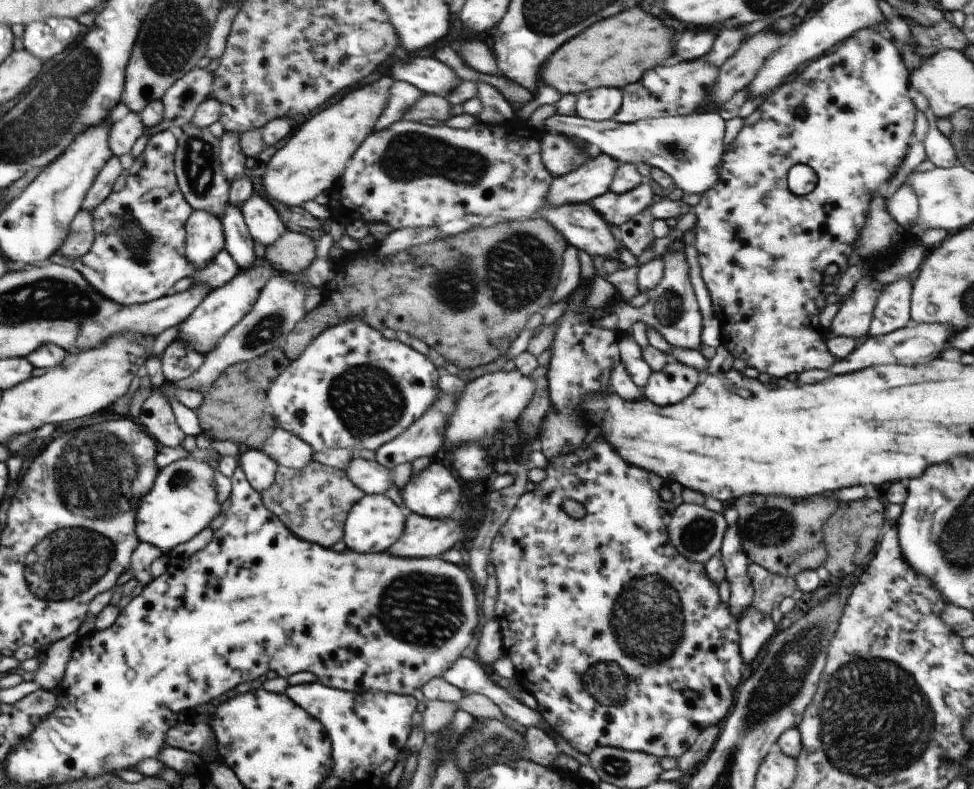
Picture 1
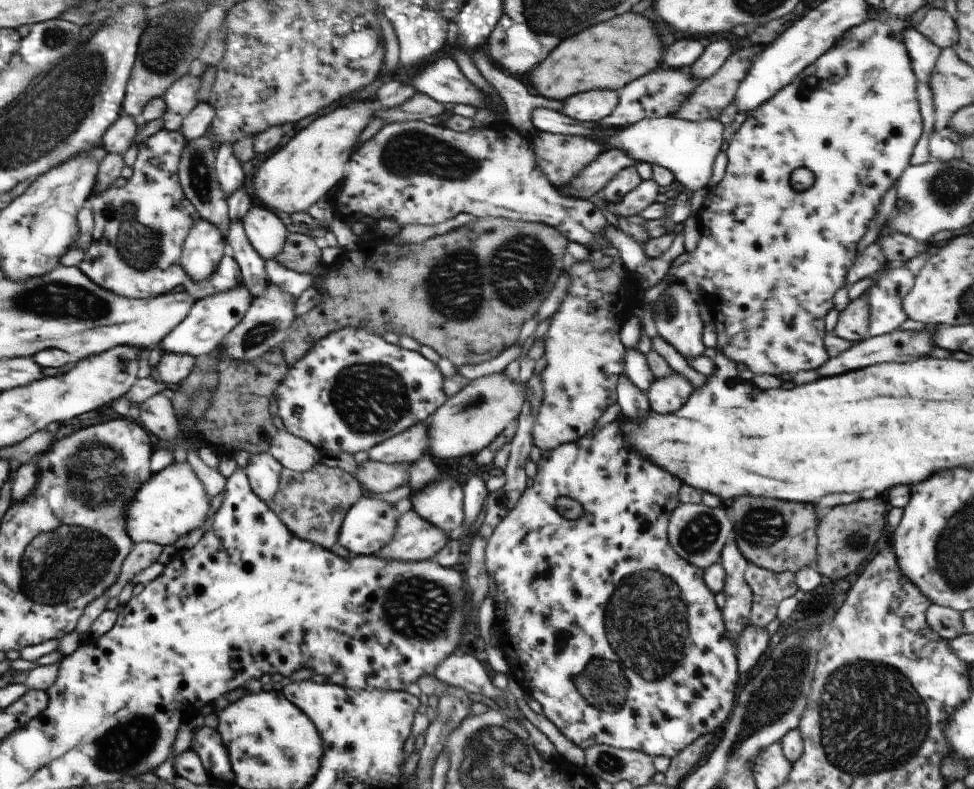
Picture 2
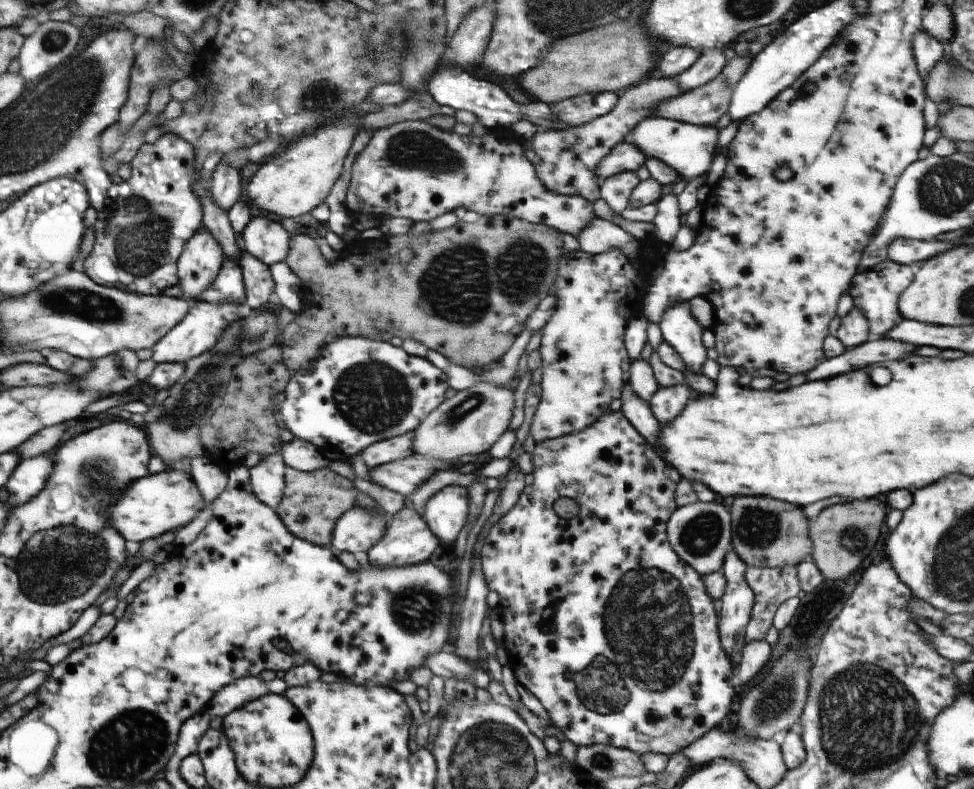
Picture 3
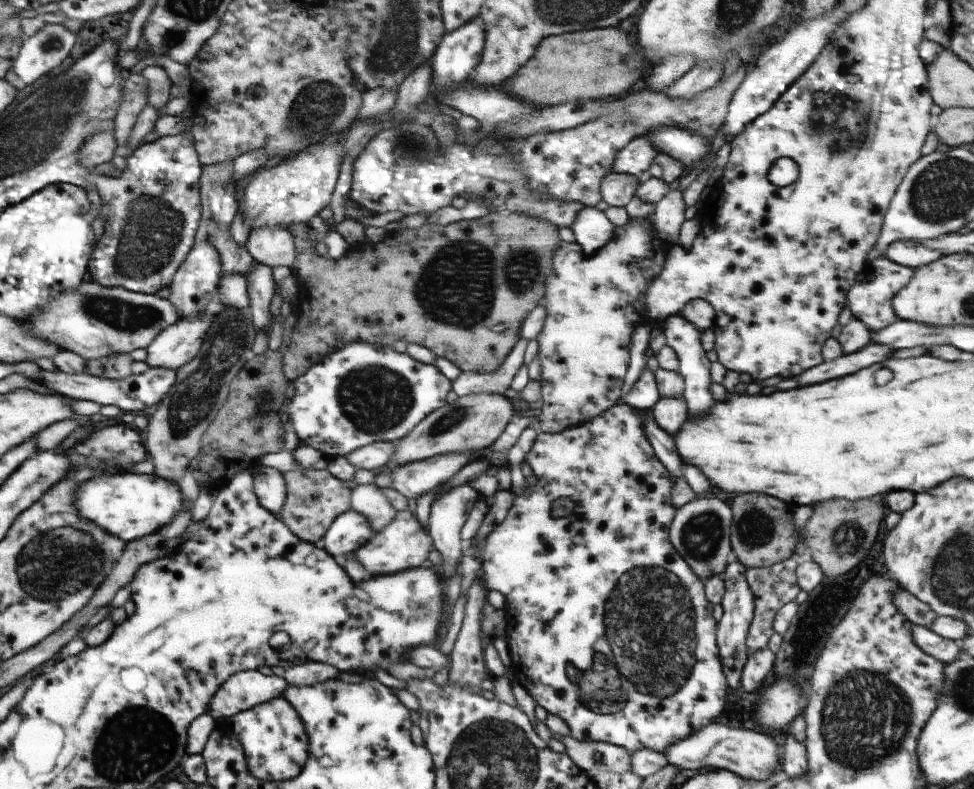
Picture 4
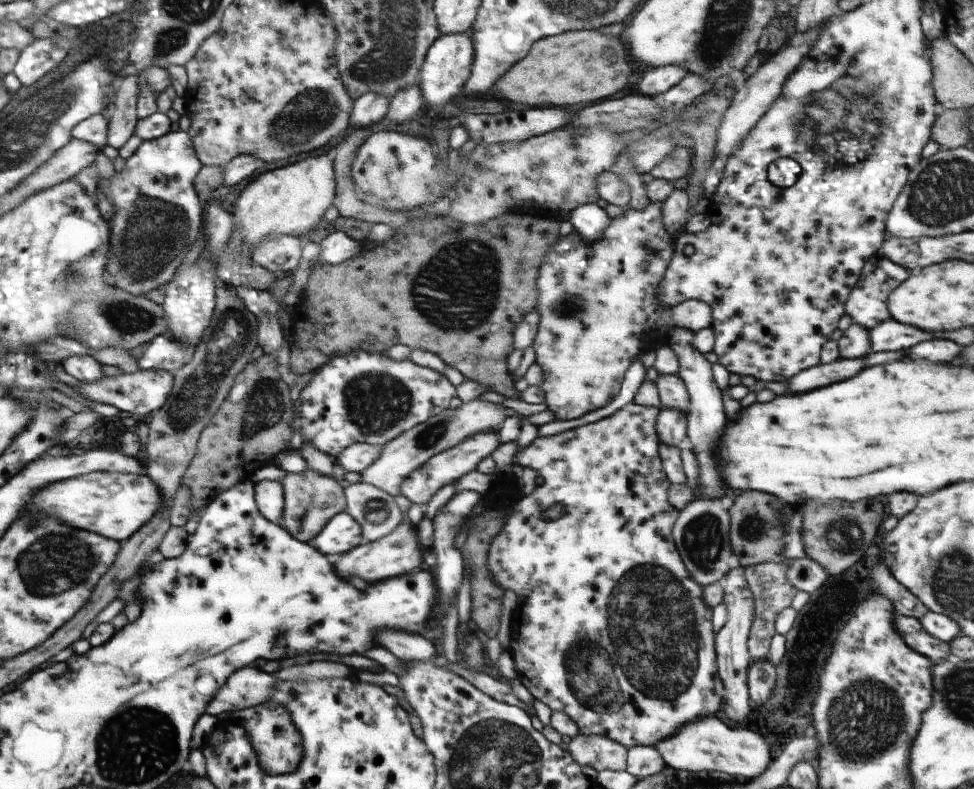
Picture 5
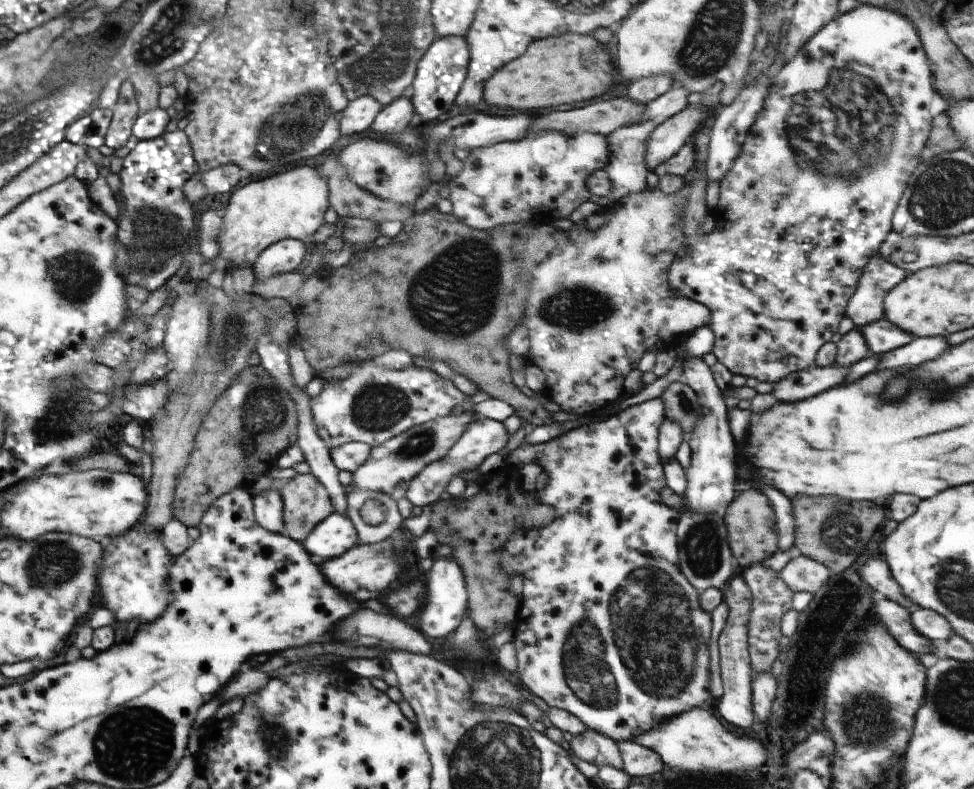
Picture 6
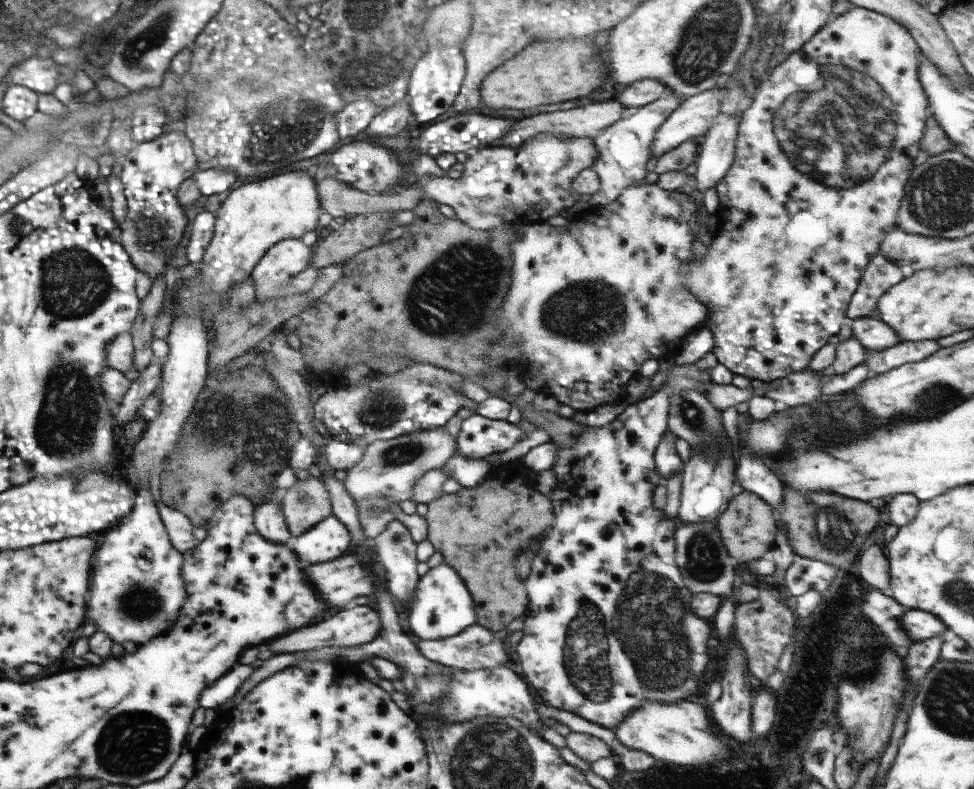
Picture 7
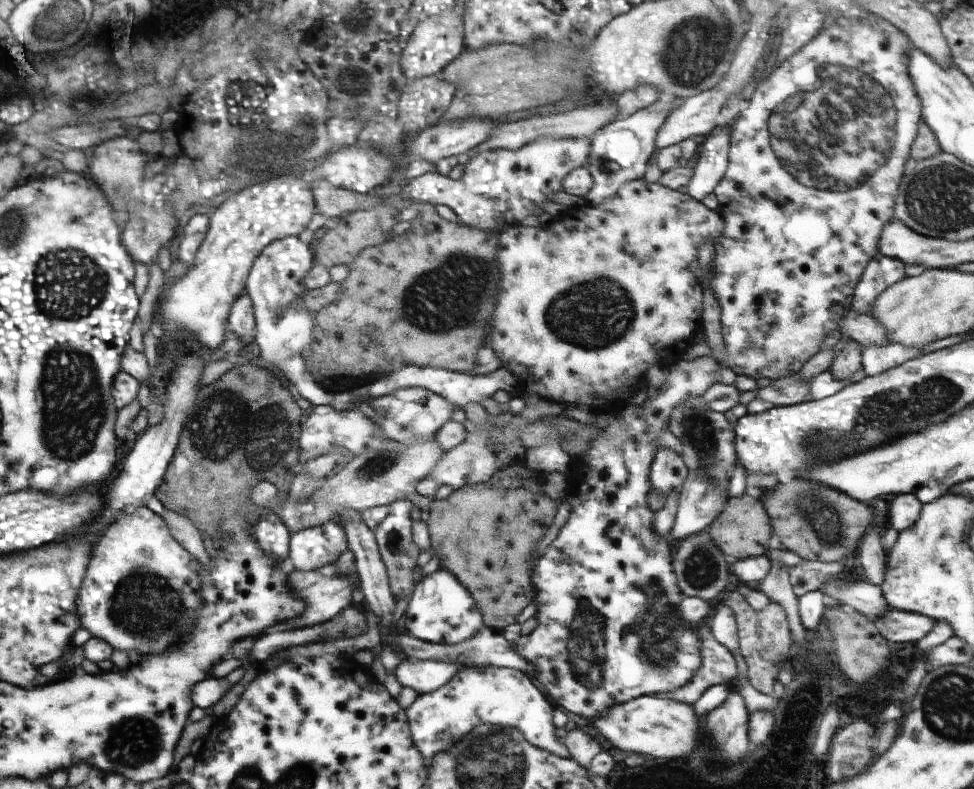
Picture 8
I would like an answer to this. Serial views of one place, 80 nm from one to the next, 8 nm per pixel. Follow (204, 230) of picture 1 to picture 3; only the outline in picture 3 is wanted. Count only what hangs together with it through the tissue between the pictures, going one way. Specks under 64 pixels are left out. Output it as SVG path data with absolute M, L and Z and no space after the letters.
M195 231L183 244L176 260L178 284L182 296L191 304L201 291L215 278L222 265L224 252L219 243L207 231Z

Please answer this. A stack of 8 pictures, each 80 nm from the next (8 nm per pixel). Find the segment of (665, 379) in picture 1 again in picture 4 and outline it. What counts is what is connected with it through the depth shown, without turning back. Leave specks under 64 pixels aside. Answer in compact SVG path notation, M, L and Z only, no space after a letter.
M681 395L661 397L650 408L653 420L657 426L664 430L674 440L674 434L678 433L681 424L684 423L688 412L686 402Z

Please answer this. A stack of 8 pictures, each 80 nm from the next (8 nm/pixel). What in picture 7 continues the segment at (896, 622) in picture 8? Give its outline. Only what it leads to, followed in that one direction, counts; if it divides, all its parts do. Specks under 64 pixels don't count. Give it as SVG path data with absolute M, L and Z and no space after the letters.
M909 609L900 618L900 625L914 642L931 636L948 635L946 626L934 614L921 609Z

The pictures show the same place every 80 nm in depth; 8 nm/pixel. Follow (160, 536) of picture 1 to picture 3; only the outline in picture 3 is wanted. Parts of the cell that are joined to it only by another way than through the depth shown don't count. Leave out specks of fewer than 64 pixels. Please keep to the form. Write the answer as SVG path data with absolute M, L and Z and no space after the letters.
M166 469L134 480L109 506L108 525L111 525L129 543L136 547L141 541L154 539L165 532L176 532L189 524L197 512L204 508L195 483L190 475L181 470Z

